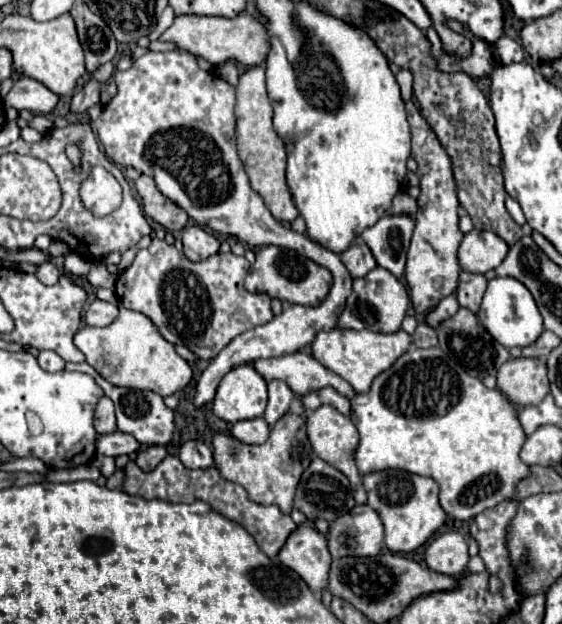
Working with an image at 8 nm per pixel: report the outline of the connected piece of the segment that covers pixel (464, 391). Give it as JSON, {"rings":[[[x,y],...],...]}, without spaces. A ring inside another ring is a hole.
{"rings":[[[413,347],[405,355],[401,355],[387,371],[383,371],[381,375],[375,377],[375,381],[373,381],[373,385],[371,385],[367,395],[355,395],[353,397],[353,413],[351,413],[351,417],[353,417],[353,423],[355,423],[357,431],[359,431],[359,435],[361,435],[359,447],[357,447],[357,453],[355,453],[355,463],[357,463],[361,475],[365,475],[369,471],[381,471],[381,469],[405,469],[405,471],[411,471],[411,473],[417,473],[417,475],[433,477],[439,483],[439,487],[441,487],[441,493],[439,493],[441,507],[445,509],[445,513],[453,515],[455,519],[471,521],[477,513],[481,513],[481,511],[485,511],[489,507],[495,507],[497,503],[501,503],[505,499],[513,499],[517,495],[519,481],[523,481],[523,479],[527,479],[531,475],[531,469],[519,457],[519,451],[521,451],[527,435],[525,435],[525,431],[521,431],[521,423],[517,423],[515,405],[499,389],[487,389],[483,385],[483,381],[479,381],[477,377],[471,377],[469,373],[465,373],[459,367],[451,367],[449,357],[439,347],[429,347],[429,349]]]}

